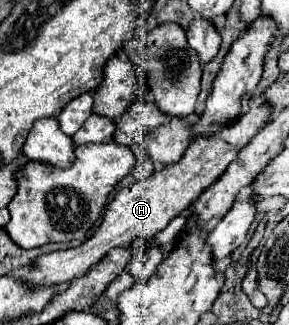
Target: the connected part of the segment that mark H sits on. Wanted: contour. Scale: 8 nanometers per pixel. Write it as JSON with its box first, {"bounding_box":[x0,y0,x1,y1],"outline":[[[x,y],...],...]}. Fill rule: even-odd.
{"bounding_box":[23,98,273,286],"outline":[[[257,98],[251,102],[251,108],[241,114],[241,118],[235,118],[229,126],[223,126],[221,132],[213,136],[201,136],[195,138],[181,160],[163,166],[163,170],[155,172],[151,178],[145,182],[135,182],[131,186],[125,186],[113,202],[107,206],[105,218],[99,226],[99,230],[81,246],[69,248],[69,250],[57,250],[51,254],[45,254],[37,258],[35,270],[27,276],[23,276],[25,282],[29,284],[41,284],[41,286],[53,286],[53,284],[63,284],[79,274],[83,274],[89,266],[97,264],[99,260],[109,254],[113,248],[123,248],[129,246],[135,238],[147,238],[151,240],[157,232],[161,232],[171,218],[179,214],[189,214],[193,202],[211,186],[219,180],[219,176],[227,170],[227,166],[237,158],[239,150],[249,144],[249,140],[269,122],[273,108],[267,100]]]}

